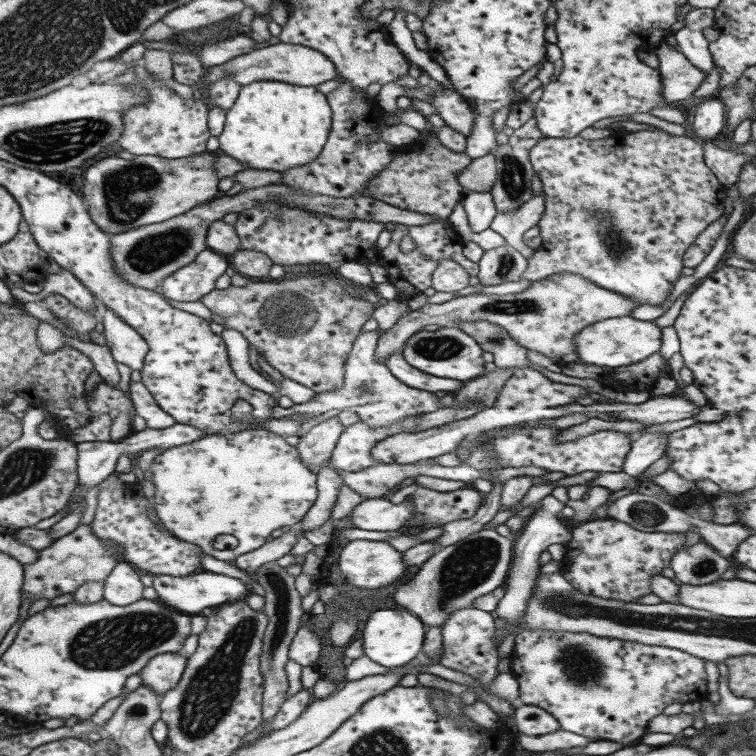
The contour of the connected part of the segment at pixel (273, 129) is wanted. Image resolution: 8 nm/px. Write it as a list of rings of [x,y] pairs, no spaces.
[[[258,80],[241,87],[232,108],[227,111],[218,151],[236,158],[246,169],[289,171],[318,158],[332,128],[332,110],[326,95],[316,87],[286,84],[274,80]]]

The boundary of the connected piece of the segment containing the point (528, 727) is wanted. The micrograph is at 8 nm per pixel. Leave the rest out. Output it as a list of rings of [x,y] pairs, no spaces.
[[[518,705],[513,717],[518,734],[522,732],[526,736],[542,736],[562,728],[552,714],[536,705]]]

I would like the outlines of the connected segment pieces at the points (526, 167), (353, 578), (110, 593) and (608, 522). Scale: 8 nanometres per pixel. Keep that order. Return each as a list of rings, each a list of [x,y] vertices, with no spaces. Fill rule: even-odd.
[[[532,118],[520,128],[514,129],[513,135],[508,137],[506,144],[498,145],[495,148],[497,176],[491,192],[492,198],[494,198],[494,206],[499,213],[516,213],[524,202],[528,202],[533,197],[531,190],[535,172],[529,159],[529,152],[543,137],[543,134],[538,130],[536,119]]]
[[[389,541],[348,542],[338,560],[348,584],[372,590],[398,580],[407,569],[402,561],[402,553]]]
[[[120,560],[118,564],[109,572],[109,575],[104,580],[103,600],[110,602],[116,606],[126,606],[142,599],[144,584],[140,581],[141,572],[136,570],[130,562]]]
[[[592,518],[580,523],[572,530],[572,539],[565,544],[566,556],[562,562],[564,578],[582,594],[592,594],[597,598],[637,603],[639,598],[652,594],[650,578],[662,574],[664,568],[670,568],[672,556],[684,546],[685,532],[642,532],[632,528],[629,524],[612,518]]]

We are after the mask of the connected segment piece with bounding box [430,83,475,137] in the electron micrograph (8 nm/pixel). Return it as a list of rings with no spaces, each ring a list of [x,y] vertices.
[[[442,86],[440,92],[430,95],[431,104],[436,107],[438,114],[452,130],[462,136],[470,136],[474,130],[475,115],[466,100],[455,90]]]

